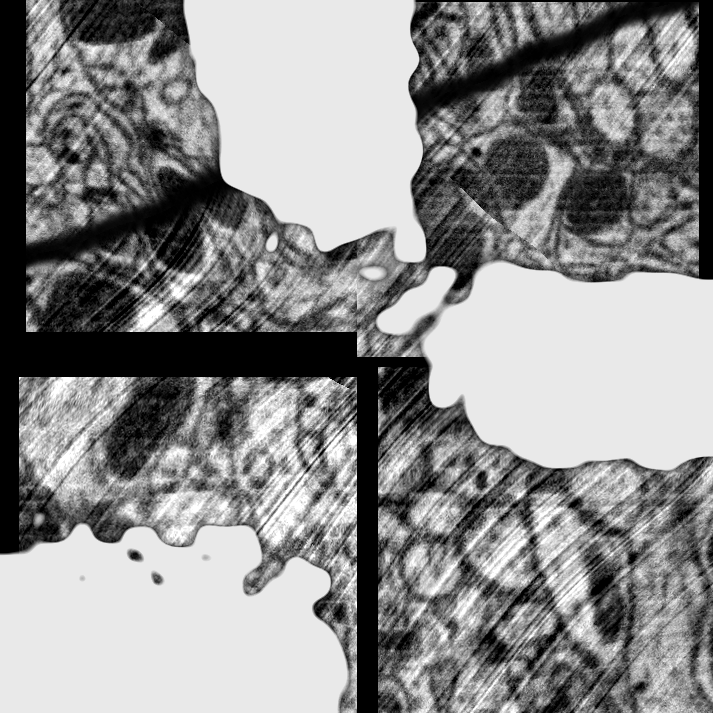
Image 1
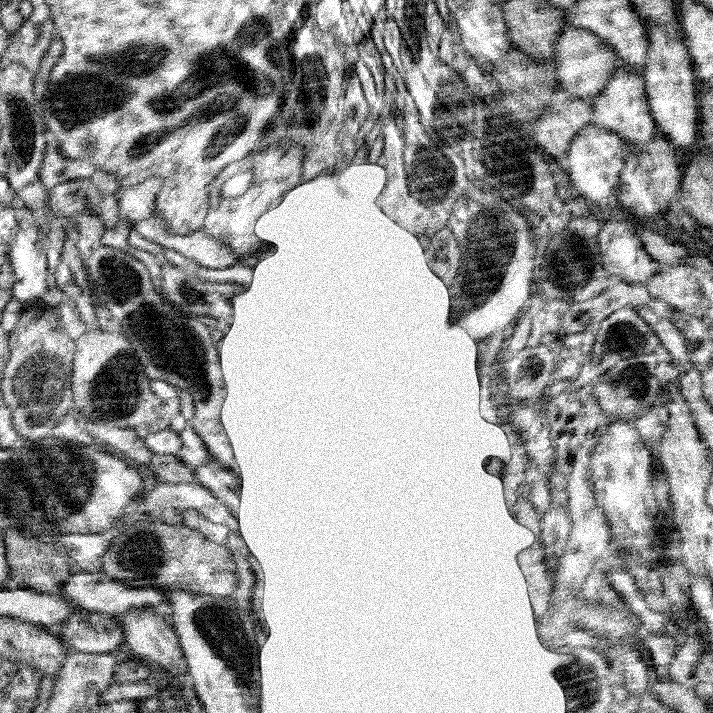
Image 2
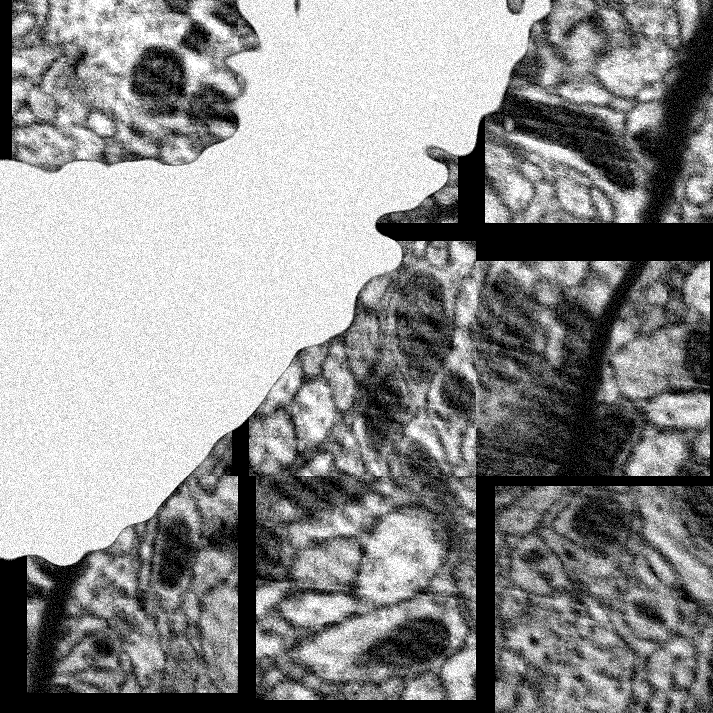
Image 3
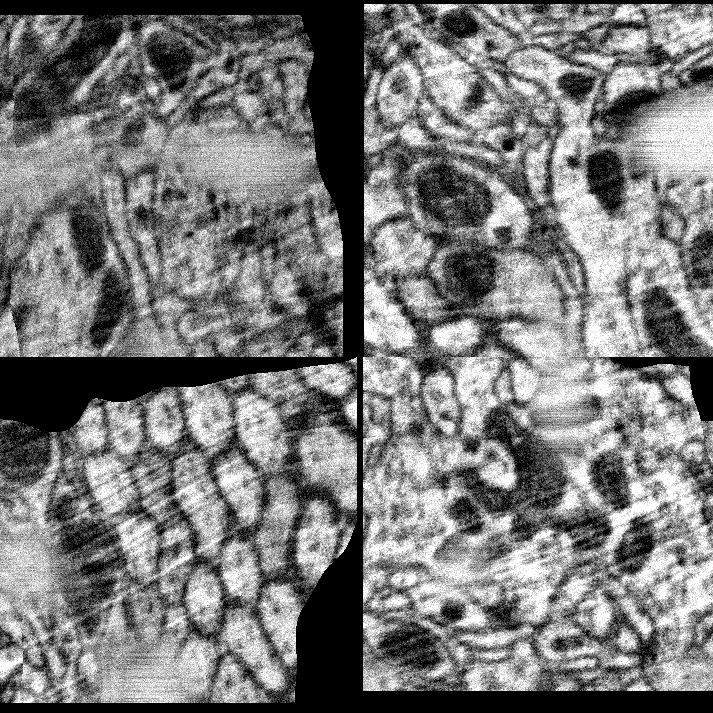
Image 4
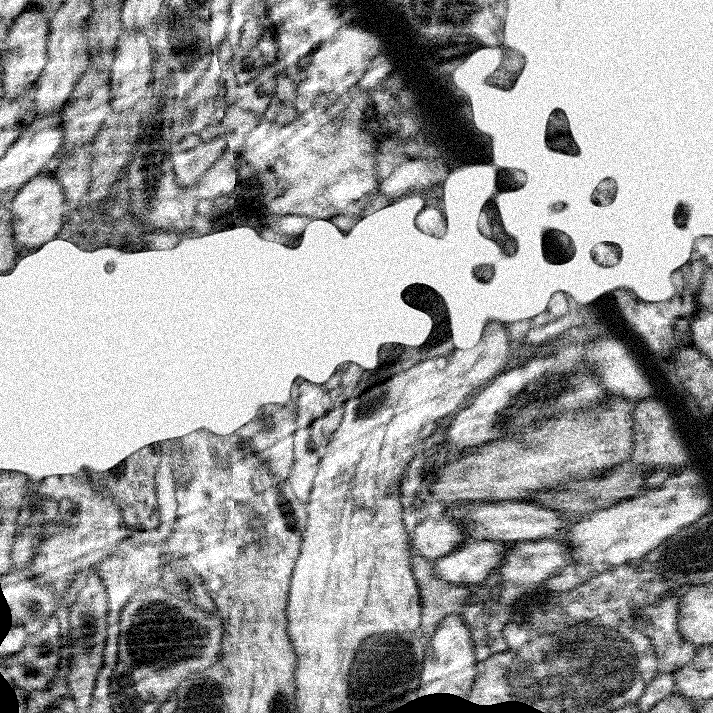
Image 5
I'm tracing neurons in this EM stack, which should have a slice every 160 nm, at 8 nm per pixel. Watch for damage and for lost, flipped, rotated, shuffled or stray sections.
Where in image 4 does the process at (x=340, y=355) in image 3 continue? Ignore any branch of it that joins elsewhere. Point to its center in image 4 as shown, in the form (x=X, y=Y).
(x=176, y=627)

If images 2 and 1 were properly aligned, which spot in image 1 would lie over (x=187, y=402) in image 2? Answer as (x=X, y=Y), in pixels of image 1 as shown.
(x=246, y=273)

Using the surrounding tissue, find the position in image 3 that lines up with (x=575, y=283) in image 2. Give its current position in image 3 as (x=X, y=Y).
(x=599, y=520)

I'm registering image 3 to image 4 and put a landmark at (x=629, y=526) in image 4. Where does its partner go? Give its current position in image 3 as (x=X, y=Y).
(x=138, y=116)

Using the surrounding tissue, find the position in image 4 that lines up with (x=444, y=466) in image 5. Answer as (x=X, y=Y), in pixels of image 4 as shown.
(x=549, y=274)

